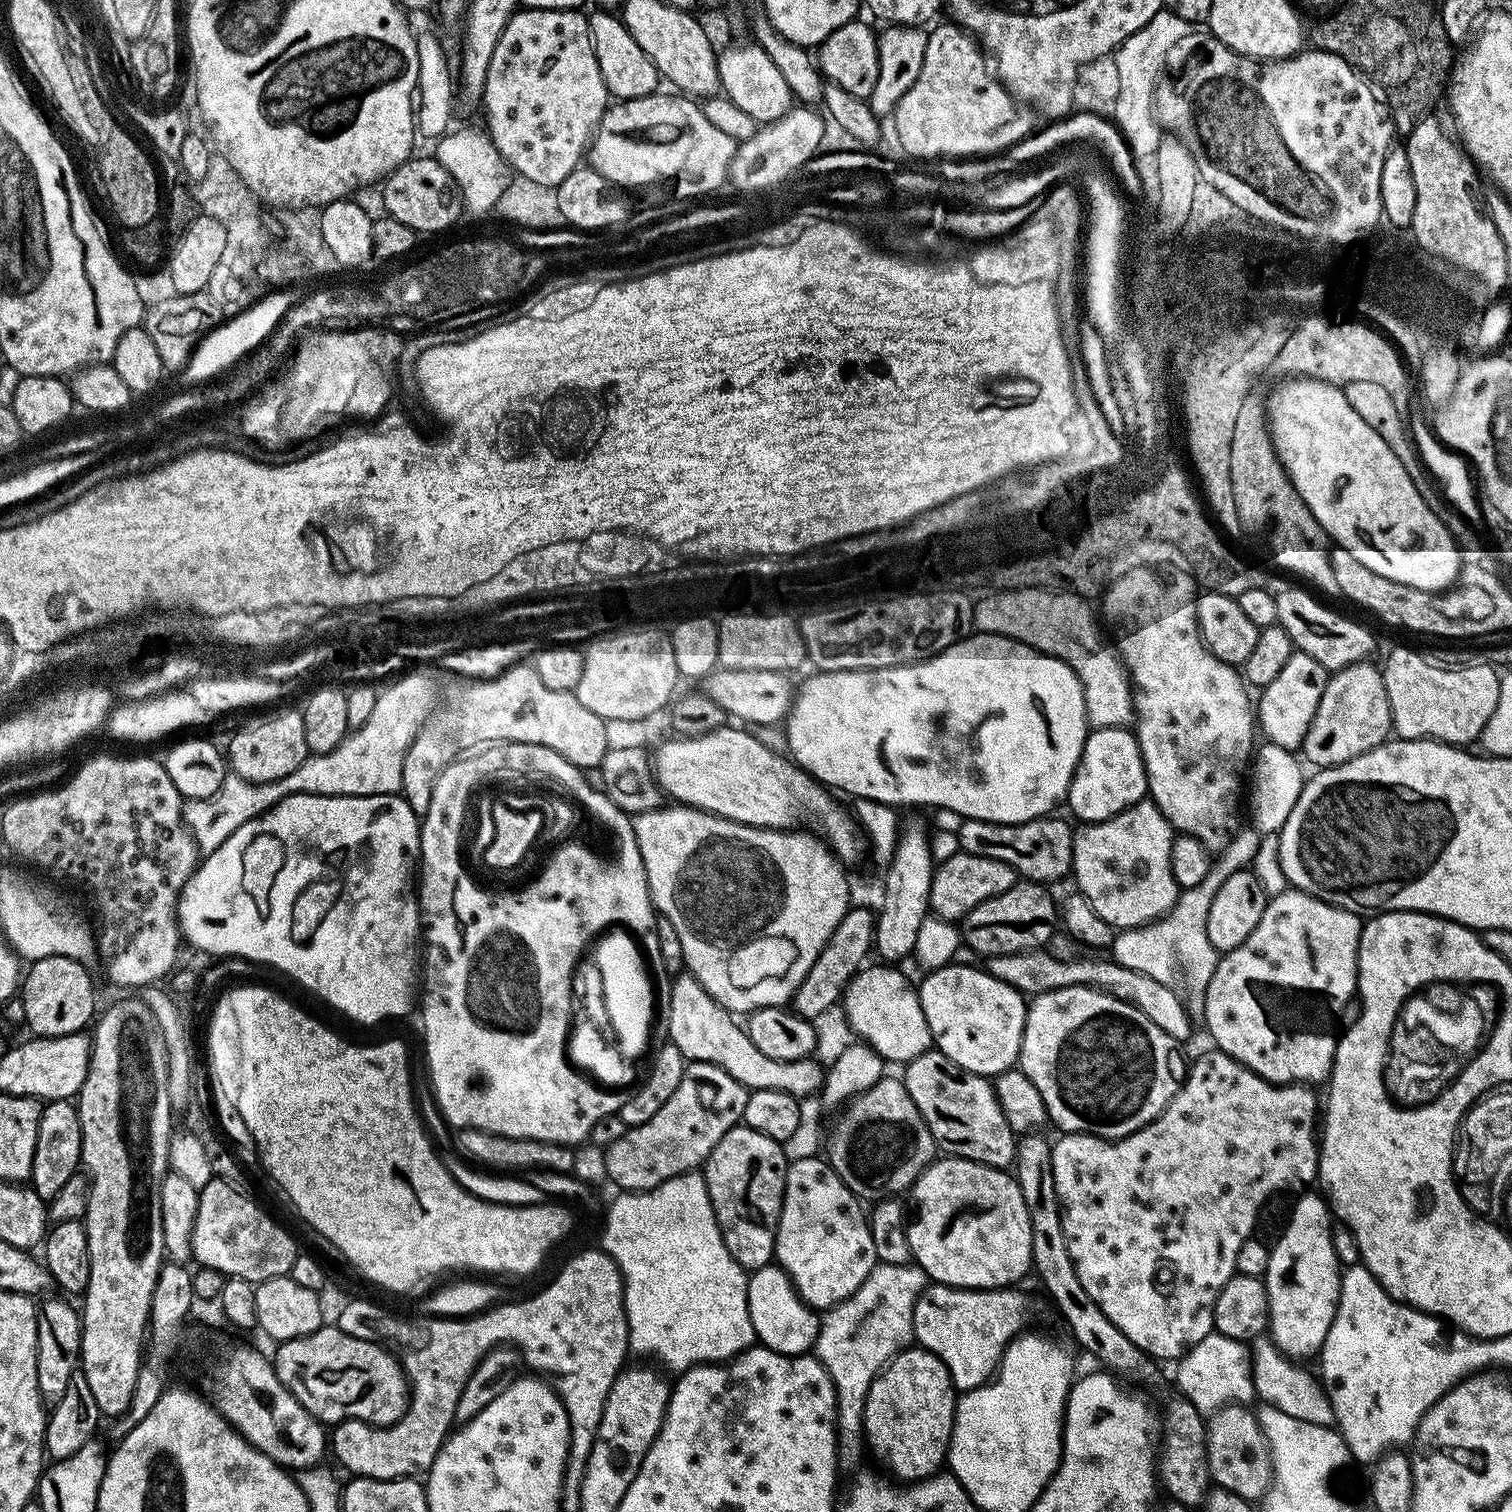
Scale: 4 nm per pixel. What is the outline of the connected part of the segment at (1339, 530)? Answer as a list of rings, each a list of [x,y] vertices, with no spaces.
[[[1302,375],[1285,379],[1277,386],[1267,401],[1267,426],[1272,444],[1276,447],[1281,468],[1288,473],[1302,502],[1306,502],[1310,514],[1314,514],[1325,533],[1355,560],[1362,562],[1366,570],[1374,570],[1374,574],[1382,574],[1382,578],[1390,578],[1390,582],[1402,582],[1402,586],[1424,592],[1442,592],[1453,587],[1461,579],[1461,549],[1418,486],[1414,486],[1410,474],[1406,474],[1406,466],[1398,462],[1394,450],[1390,450],[1381,436],[1366,426],[1354,406],[1346,402],[1343,387]]]

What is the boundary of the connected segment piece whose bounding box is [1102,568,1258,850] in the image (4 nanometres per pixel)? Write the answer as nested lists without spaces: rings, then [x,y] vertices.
[[[1135,569],[1127,575],[1112,576],[1102,588],[1104,596],[1104,612],[1116,624],[1124,627],[1124,633],[1120,636],[1118,643],[1118,655],[1124,661],[1124,667],[1128,669],[1132,681],[1132,706],[1134,709],[1134,735],[1140,744],[1140,753],[1144,759],[1144,769],[1148,775],[1147,795],[1156,803],[1158,810],[1172,823],[1177,833],[1185,836],[1198,838],[1209,850],[1222,850],[1232,841],[1232,835],[1241,827],[1240,821],[1240,791],[1246,788],[1246,773],[1250,768],[1250,761],[1254,756],[1254,745],[1252,746],[1252,727],[1257,727],[1257,719],[1254,717],[1254,704],[1248,701],[1249,689],[1246,681],[1233,665],[1222,662],[1215,654],[1204,645],[1204,639],[1198,626],[1196,617],[1196,598],[1198,585],[1191,571],[1167,571],[1157,570],[1151,572],[1149,569]]]

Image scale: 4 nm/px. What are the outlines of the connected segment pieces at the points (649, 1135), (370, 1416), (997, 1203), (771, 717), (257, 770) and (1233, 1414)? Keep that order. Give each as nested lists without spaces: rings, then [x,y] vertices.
[[[689,1063],[678,1090],[650,1122],[629,1128],[618,1142],[603,1149],[604,1168],[620,1190],[647,1192],[675,1176],[699,1169],[731,1128],[743,1121],[749,1089],[713,1064]]]
[[[322,1326],[305,1336],[283,1341],[274,1355],[274,1367],[282,1386],[298,1398],[298,1402],[315,1420],[325,1426],[335,1426],[344,1420],[362,1420],[366,1424],[387,1426],[397,1424],[408,1408],[410,1385],[403,1367],[387,1347],[379,1343],[354,1338],[339,1327]]]
[[[937,1158],[925,1168],[923,1174],[912,1183],[910,1197],[910,1219],[908,1222],[908,1237],[910,1238],[910,1248],[912,1259],[920,1265],[922,1270],[926,1270],[929,1281],[938,1284],[948,1284],[952,1288],[1007,1288],[1019,1285],[1020,1279],[1024,1275],[1032,1272],[1032,1246],[1030,1236],[1030,1214],[1026,1210],[1026,1202],[1022,1198],[1022,1190],[1018,1186],[1015,1175],[1007,1171],[991,1168],[985,1164],[979,1164],[973,1160],[962,1160],[959,1158]]]
[[[720,668],[705,676],[702,681],[702,691],[718,702],[729,717],[737,716],[745,725],[776,724],[787,717],[794,703],[794,684],[790,681],[789,673],[774,670],[730,670]]]
[[[303,711],[280,712],[277,716],[268,716],[265,720],[256,720],[245,728],[240,728],[228,740],[226,748],[226,760],[231,771],[237,776],[246,778],[246,782],[261,784],[262,782],[274,782],[278,778],[286,778],[286,774],[294,774],[301,762],[308,759],[310,753],[306,746],[306,730],[304,726]]]
[[[1234,1403],[1212,1413],[1206,1424],[1208,1430],[1208,1461],[1212,1479],[1242,1498],[1263,1501],[1272,1485],[1272,1455],[1267,1440],[1259,1428],[1255,1411],[1251,1407]]]

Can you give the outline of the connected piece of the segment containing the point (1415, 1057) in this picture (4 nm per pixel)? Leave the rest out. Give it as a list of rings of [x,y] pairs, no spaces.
[[[1468,1004],[1466,1010],[1456,1011],[1456,1025],[1446,1038],[1442,1038],[1440,1056],[1436,1056],[1436,1048],[1432,1048],[1432,1039],[1434,1037],[1428,1036],[1428,1032],[1414,1032],[1407,1026],[1402,1026],[1396,1032],[1396,1056],[1392,1056],[1388,1095],[1397,1104],[1419,1106],[1435,1100],[1455,1080],[1460,1069],[1476,1055],[1482,1044],[1480,1016],[1476,1016],[1476,1008]]]

